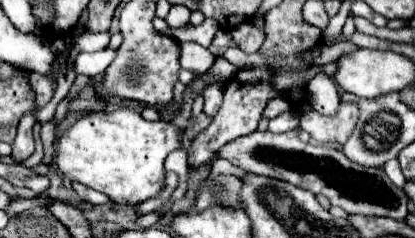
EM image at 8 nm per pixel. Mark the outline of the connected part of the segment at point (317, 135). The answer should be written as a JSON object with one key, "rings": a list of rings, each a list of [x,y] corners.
{"rings":[[[340,102],[338,112],[334,116],[318,114],[310,110],[300,116],[300,126],[318,142],[338,142],[344,144],[344,134],[352,134],[354,124],[358,120],[358,104],[356,102]]]}

